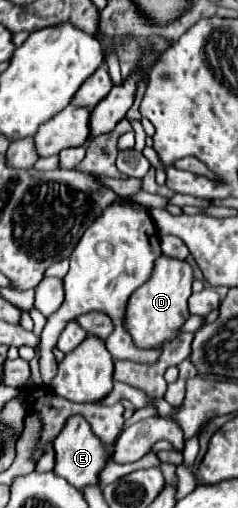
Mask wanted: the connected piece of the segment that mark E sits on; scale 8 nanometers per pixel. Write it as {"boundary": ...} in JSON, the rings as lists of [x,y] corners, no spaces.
{"boundary":[[[74,415],[74,417],[68,419],[66,427],[62,429],[62,433],[54,441],[54,453],[56,453],[54,473],[58,477],[64,477],[78,491],[82,491],[90,485],[100,485],[100,471],[110,461],[108,451],[102,447],[102,441],[92,433],[90,425],[80,415]]]}

